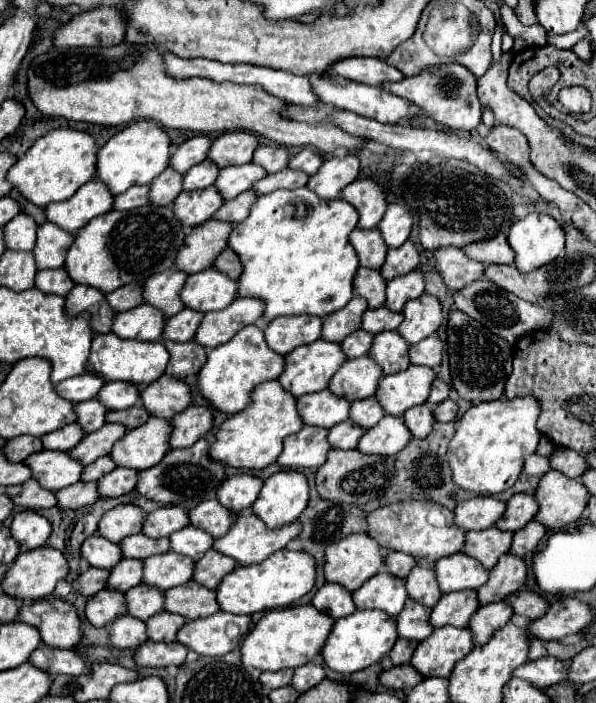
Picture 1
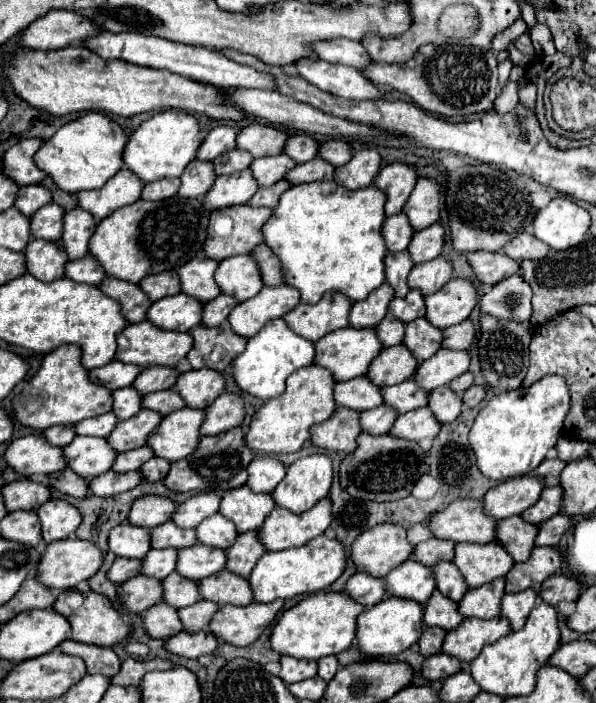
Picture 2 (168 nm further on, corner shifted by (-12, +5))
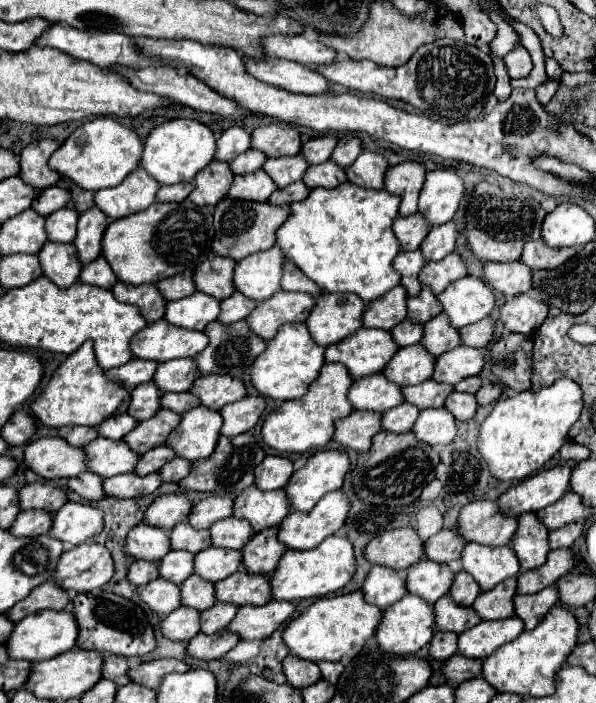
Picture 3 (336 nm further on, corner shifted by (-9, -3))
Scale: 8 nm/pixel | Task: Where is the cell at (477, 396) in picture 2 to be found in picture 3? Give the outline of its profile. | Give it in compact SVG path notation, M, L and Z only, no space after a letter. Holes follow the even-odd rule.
M487 382L481 386L481 390L475 394L477 396L477 402L479 406L485 406L485 404L493 404L501 398L503 394L503 386L501 384L493 384L493 382Z

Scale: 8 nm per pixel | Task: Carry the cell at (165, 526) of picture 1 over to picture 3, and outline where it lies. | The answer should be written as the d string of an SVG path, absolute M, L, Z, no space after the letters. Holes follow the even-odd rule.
M209 496L195 504L193 514L189 516L189 524L197 530L211 528L217 520L229 518L233 514L233 500L229 496Z

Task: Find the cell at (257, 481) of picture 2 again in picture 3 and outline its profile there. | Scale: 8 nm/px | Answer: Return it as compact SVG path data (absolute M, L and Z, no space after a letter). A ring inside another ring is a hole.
M267 456L255 468L255 486L261 490L277 490L289 482L293 474L293 462L285 456Z

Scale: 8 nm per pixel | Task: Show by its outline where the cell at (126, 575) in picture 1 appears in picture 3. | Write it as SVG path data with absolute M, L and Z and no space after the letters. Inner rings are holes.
M171 550L165 558L161 558L161 578L171 580L175 584L185 582L193 574L193 556L185 550Z

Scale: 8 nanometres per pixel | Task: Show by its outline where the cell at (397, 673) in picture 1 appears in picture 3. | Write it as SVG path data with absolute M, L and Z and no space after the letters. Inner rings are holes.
M457 654L447 660L447 664L443 666L443 674L453 684L461 684L465 680L481 676L481 666L483 666L483 660L473 660Z

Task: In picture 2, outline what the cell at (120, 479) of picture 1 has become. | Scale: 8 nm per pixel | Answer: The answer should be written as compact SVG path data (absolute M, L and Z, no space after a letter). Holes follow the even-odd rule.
M152 458L152 460L148 460L148 462L144 462L144 464L142 464L140 474L142 474L142 478L144 478L146 482L156 482L156 480L160 480L160 478L164 478L164 476L166 476L168 466L170 466L170 462L168 462L168 460Z

